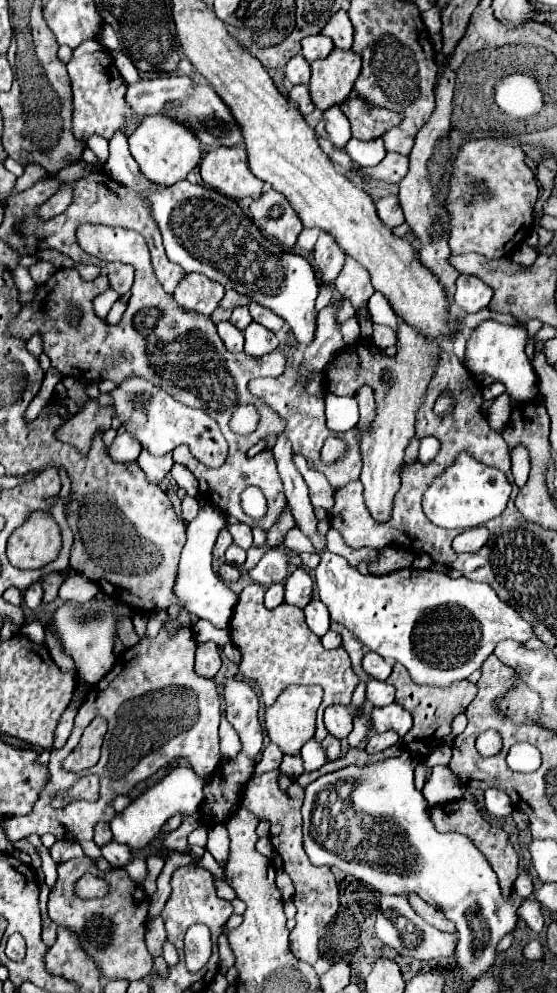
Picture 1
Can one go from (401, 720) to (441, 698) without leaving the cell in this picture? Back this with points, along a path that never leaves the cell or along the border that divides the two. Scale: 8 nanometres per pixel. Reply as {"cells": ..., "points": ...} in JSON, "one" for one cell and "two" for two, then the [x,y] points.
{"cells":"two","points":[[395,702],[402,705],[405,710],[410,711],[413,717],[412,728],[402,737]]}

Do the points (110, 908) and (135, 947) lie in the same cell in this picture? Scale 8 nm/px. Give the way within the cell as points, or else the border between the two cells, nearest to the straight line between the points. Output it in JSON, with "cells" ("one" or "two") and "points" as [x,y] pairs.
{"cells":"one","points":[[122,908]]}

